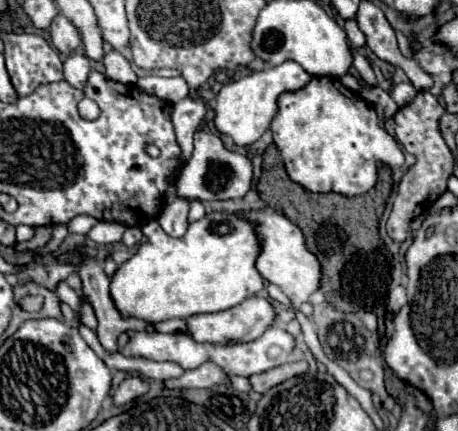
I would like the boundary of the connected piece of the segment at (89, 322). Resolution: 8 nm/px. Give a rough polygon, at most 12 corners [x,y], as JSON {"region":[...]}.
{"region":[[84,300],[80,320],[96,330],[96,316],[92,306]]}

